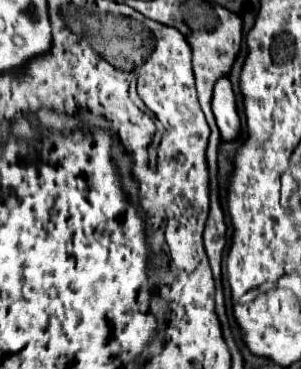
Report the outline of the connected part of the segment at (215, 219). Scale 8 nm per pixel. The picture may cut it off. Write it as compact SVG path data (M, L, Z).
M216 189L212 191L212 197L210 197L210 215L204 229L204 245L206 245L206 253L208 253L210 267L216 281L216 297L222 297L220 271L222 271L222 253L226 247L226 221L224 221L224 211L222 211Z

